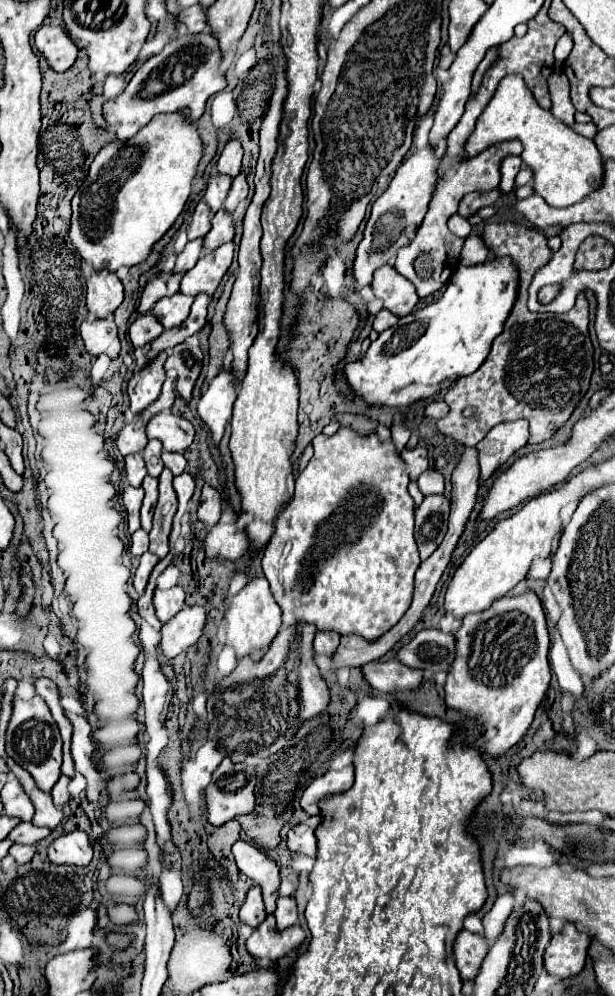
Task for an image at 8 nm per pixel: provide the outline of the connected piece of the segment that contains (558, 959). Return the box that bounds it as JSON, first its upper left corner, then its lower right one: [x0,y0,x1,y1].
[545,923,593,979]

